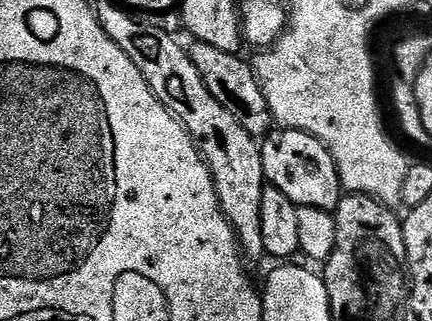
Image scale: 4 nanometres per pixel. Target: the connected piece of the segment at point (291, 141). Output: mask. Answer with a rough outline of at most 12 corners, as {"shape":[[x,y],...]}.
{"shape":[[305,131],[260,143],[267,186],[293,205],[335,212],[330,149]]}

